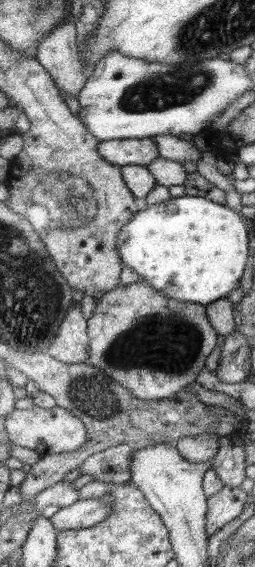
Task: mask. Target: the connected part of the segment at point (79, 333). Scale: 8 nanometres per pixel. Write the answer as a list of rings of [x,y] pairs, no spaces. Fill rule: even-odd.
[[[74,304],[59,326],[55,339],[46,350],[52,358],[66,364],[86,363],[90,350],[87,321],[79,304]]]

